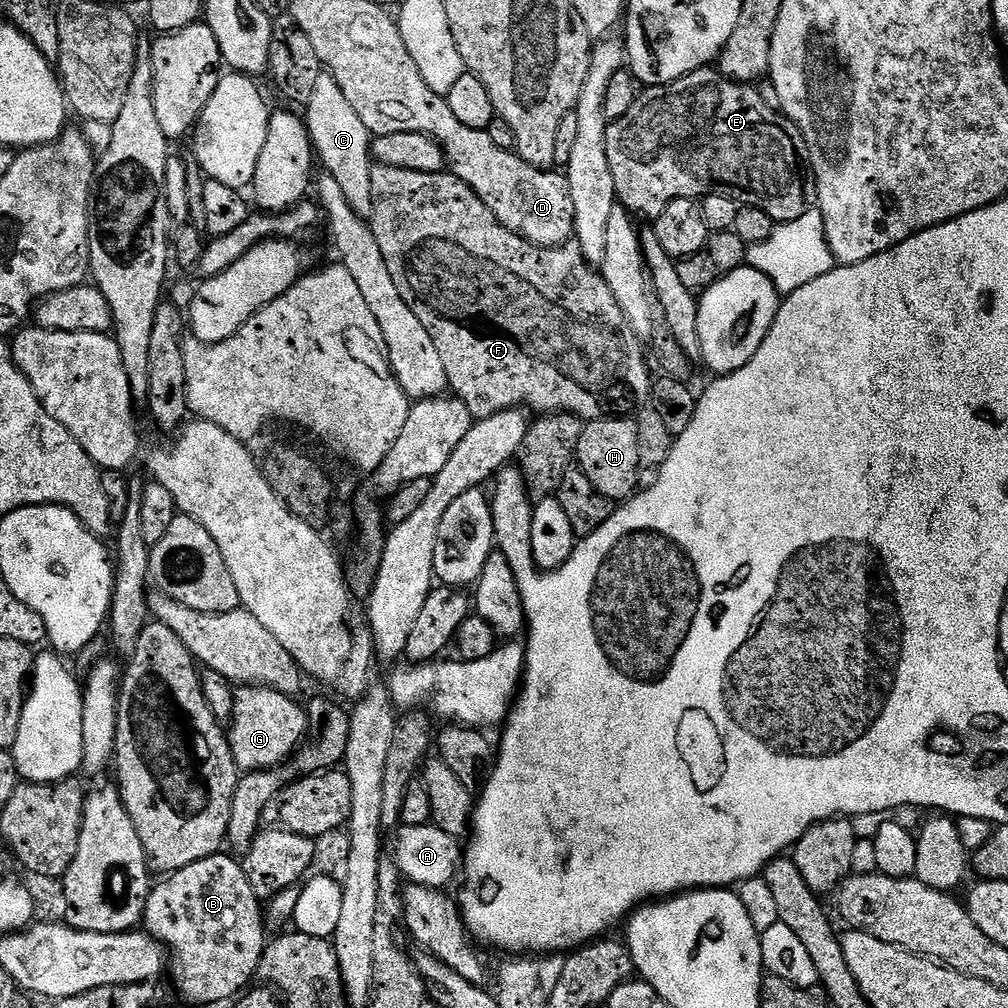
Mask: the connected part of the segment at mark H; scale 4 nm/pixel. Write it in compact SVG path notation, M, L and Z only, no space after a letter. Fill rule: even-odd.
M609 416L603 420L587 421L578 438L574 460L586 478L594 482L594 490L598 490L598 494L613 502L632 499L640 484L638 426L635 419Z

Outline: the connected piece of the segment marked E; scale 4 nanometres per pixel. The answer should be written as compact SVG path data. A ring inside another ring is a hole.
M715 67L699 68L682 78L669 84L648 86L637 95L634 106L630 106L627 114L622 118L611 121L606 130L606 158L610 162L610 170L614 174L617 201L627 208L629 213L641 212L644 216L655 218L662 214L662 210L675 200L696 200L706 196L725 196L736 201L741 206L757 208L777 222L802 218L815 205L816 179L812 176L812 165L808 163L808 147L804 136L798 130L794 121L788 119L783 112L775 112L762 102L762 97L752 84L742 84L738 80L730 80L723 76Z

